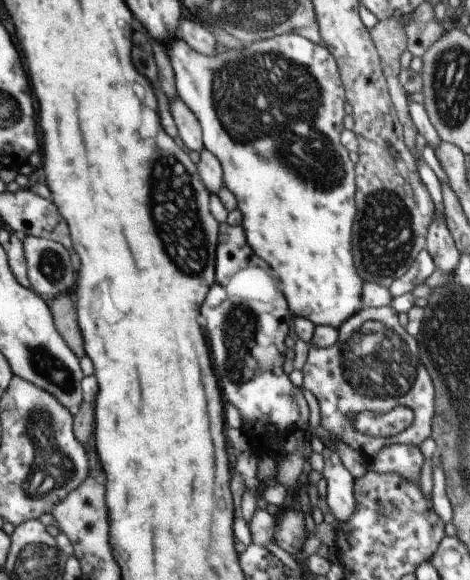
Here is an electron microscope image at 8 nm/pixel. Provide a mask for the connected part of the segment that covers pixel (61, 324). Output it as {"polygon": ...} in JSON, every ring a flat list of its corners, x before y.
{"polygon":[[56,295,50,303,52,315,55,317,56,329,66,339,67,345,74,350,76,355,84,357,84,339,80,327,76,323,76,305,68,295]]}

